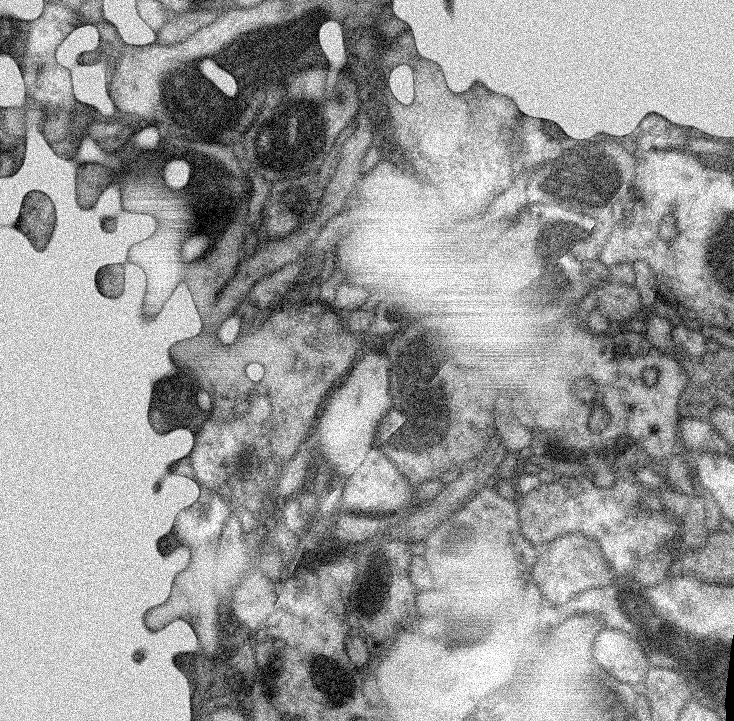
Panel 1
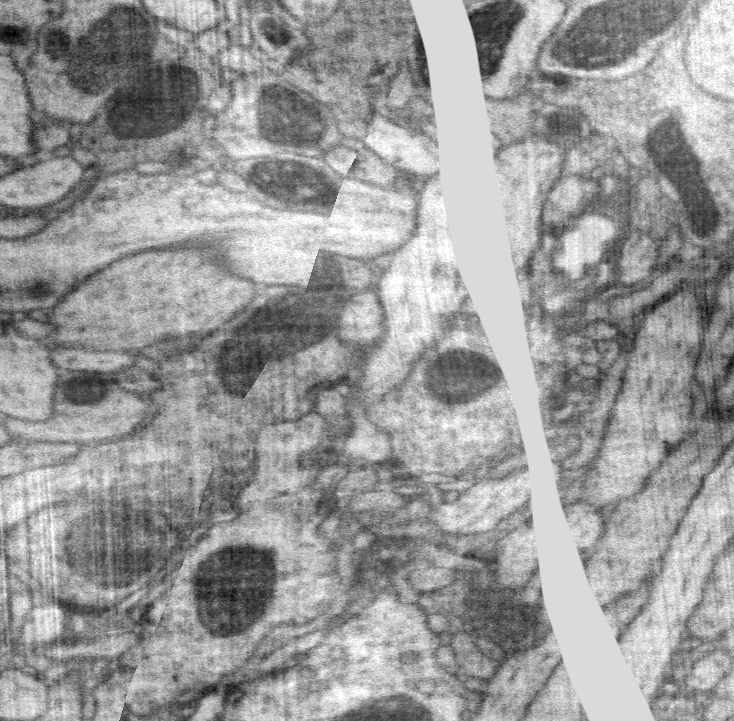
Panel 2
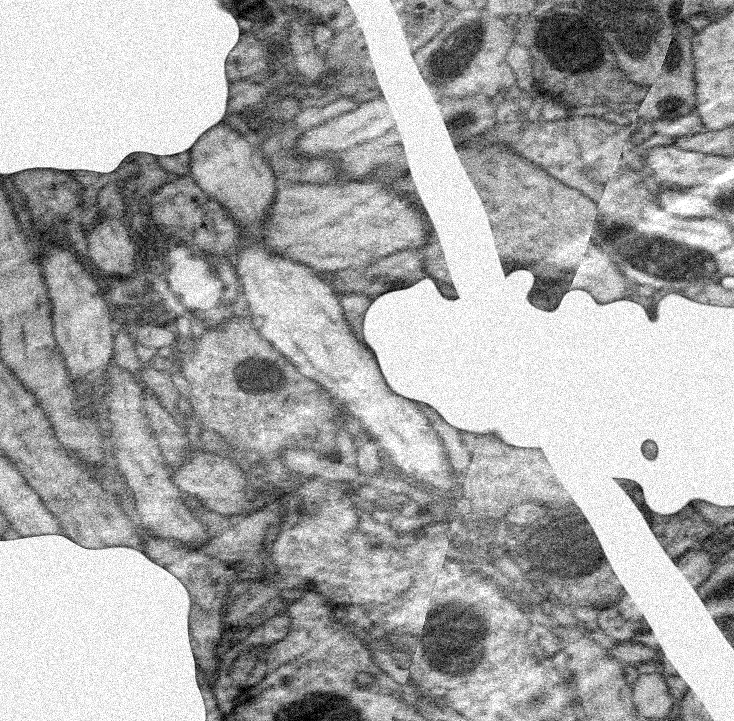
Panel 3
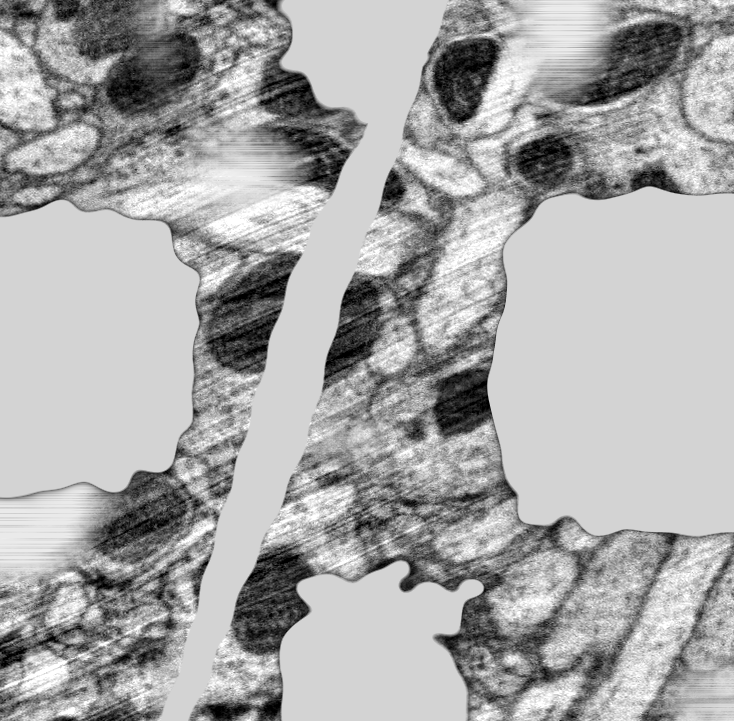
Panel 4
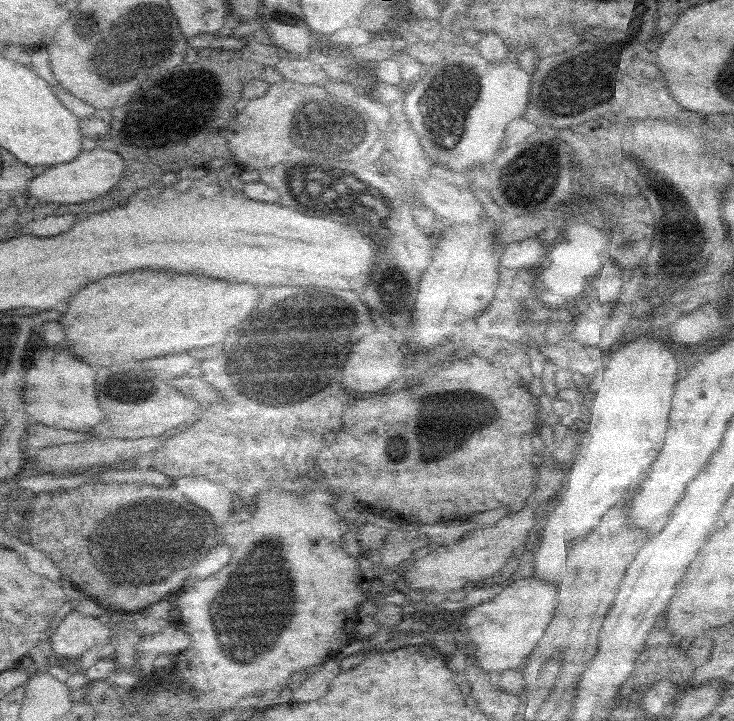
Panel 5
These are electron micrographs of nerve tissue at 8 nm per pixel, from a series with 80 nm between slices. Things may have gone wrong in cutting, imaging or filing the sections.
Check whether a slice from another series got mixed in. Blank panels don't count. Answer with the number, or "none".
1

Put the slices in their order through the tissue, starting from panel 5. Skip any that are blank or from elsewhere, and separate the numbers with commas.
5, 4, 2, 3

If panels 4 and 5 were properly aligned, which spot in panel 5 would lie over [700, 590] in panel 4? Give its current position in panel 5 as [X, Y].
[682, 561]

